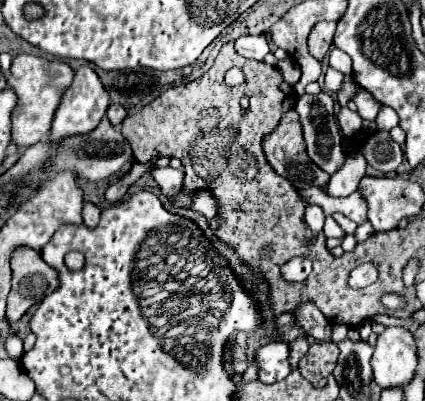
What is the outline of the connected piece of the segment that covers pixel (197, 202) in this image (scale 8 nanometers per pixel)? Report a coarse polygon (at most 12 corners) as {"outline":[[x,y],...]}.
{"outline":[[207,190],[193,194],[192,208],[212,218],[216,198]]}

